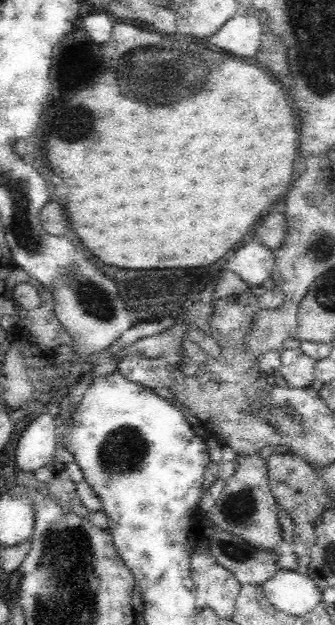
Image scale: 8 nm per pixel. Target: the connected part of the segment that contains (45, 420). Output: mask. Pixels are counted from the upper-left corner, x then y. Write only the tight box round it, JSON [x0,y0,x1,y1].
[16,413,58,473]

